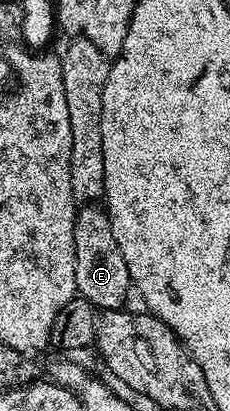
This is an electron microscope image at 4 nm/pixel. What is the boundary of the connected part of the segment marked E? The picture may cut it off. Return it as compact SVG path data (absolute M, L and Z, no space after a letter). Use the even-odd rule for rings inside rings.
M96 205L83 206L76 215L74 229L75 287L77 294L86 298L97 310L121 308L132 287L129 269L114 237L107 212Z

